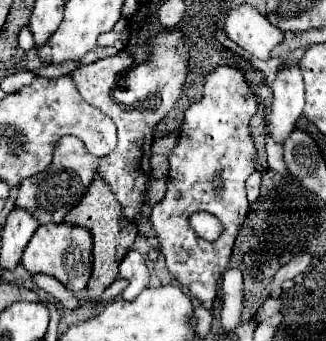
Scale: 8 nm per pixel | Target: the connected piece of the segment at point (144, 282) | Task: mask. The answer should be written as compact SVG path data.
M130 249L126 253L124 261L120 263L120 277L128 279L129 283L128 287L124 289L124 293L122 293L124 299L134 299L134 297L138 297L138 293L148 287L150 269L146 267L146 261L138 251Z

